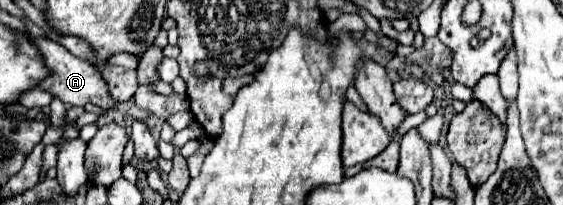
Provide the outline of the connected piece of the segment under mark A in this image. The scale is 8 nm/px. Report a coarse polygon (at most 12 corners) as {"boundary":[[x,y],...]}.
{"boundary":[[35,37],[53,69],[41,83],[53,97],[77,107],[115,109],[101,69],[63,45]]}

